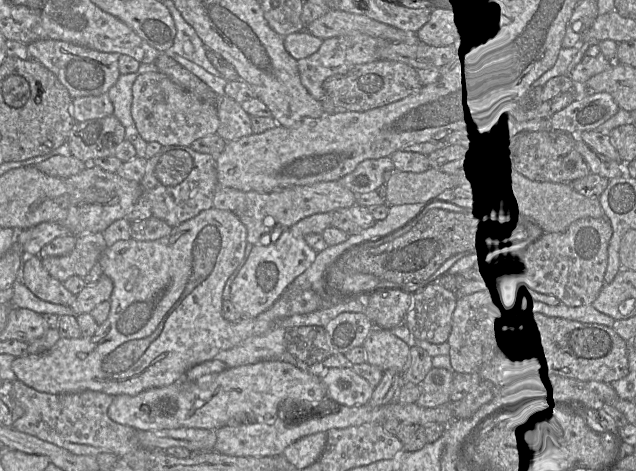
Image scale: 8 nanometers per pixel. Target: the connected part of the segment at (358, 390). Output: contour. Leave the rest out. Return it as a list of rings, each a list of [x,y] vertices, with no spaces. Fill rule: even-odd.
[[[329,368],[320,378],[326,388],[327,398],[341,406],[365,405],[375,389],[351,368]]]

